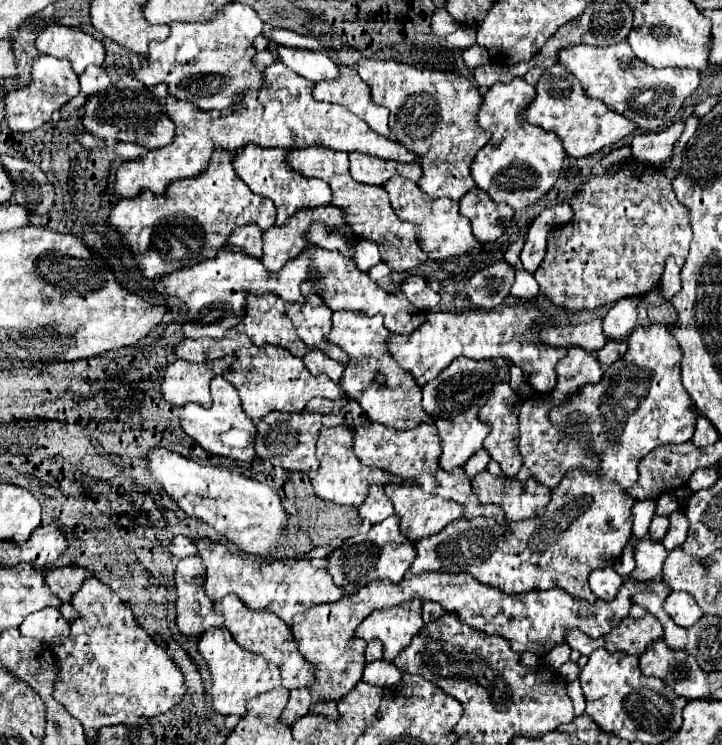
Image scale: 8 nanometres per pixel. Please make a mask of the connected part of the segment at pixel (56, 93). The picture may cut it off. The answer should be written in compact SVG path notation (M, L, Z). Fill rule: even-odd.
M39 55L33 61L33 79L31 85L23 91L9 93L5 99L5 117L9 123L9 129L13 131L35 131L43 123L47 123L53 115L53 111L61 109L71 97L79 93L79 79L77 73L73 73L69 61L55 59L49 55Z

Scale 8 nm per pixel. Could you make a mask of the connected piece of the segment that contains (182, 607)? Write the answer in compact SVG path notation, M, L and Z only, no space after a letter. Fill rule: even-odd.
M185 557L175 571L177 627L187 637L201 637L209 627L221 627L223 617L213 613L213 601L205 595L205 565L201 557Z

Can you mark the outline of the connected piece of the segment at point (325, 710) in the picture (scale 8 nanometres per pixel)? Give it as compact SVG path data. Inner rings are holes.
M323 701L323 703L317 703L317 705L311 705L309 707L309 713L315 713L315 715L325 715L333 721L341 719L341 713L337 713L337 703L333 701Z

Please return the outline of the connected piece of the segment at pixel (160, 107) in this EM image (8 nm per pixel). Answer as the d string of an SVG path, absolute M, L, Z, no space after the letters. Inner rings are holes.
M137 81L137 87L131 85L127 89L109 89L105 95L93 95L85 103L85 117L83 117L85 129L107 141L125 141L125 143L143 145L147 149L165 147L165 145L169 145L169 141L173 141L173 129L175 129L175 125L169 119L167 109L165 109L165 97L167 97L167 85L145 87L145 85L139 85L139 81Z

